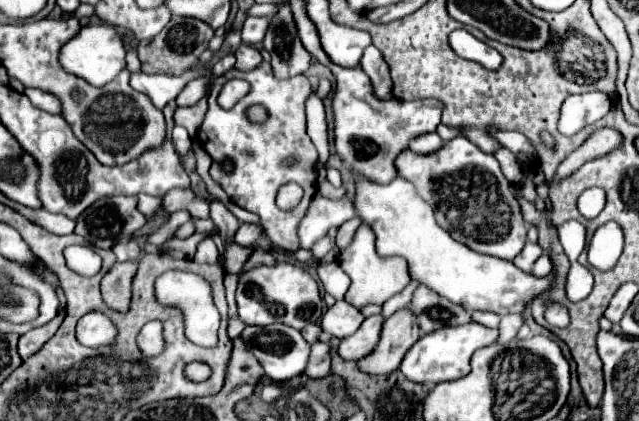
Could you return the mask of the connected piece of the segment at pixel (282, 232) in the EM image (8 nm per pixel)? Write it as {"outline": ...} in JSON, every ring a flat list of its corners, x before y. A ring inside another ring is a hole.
{"outline":[[262,62,252,72,230,70,224,76,216,78,212,84,212,92,208,96,208,112,200,126,198,140,202,138,204,150,212,156,210,176,222,186,222,190,232,198,240,208,254,212,260,216,262,228,268,232,271,241,285,251,295,251,299,248,296,236,296,226,308,210,308,204,316,192,316,178,312,174,312,164,318,160,318,152,312,140,306,134,306,114,304,104,310,94,310,82,306,76,294,76,290,80,276,80,272,76,272,68,268,62],[240,78,250,84,250,92,230,110,220,108,216,102,220,88,224,82],[250,104,262,104,268,110,268,120,264,124,252,124,246,120,244,110],[284,158,296,158,294,166,282,166],[224,160,232,162,232,170,224,170],[296,182,304,188,304,196,294,210,280,210,276,206,276,192,280,186]]}

